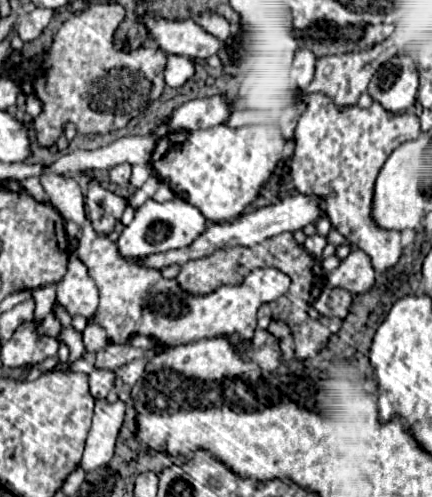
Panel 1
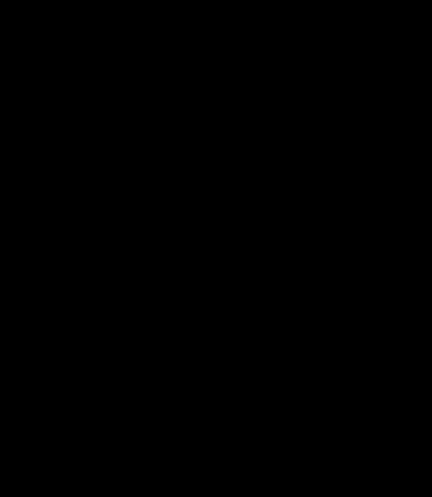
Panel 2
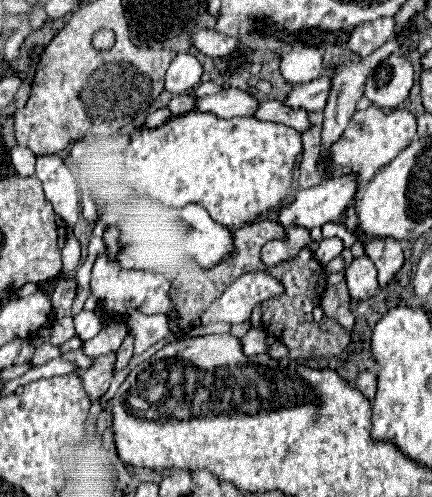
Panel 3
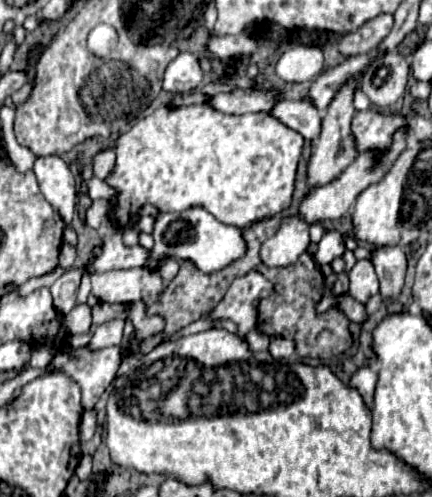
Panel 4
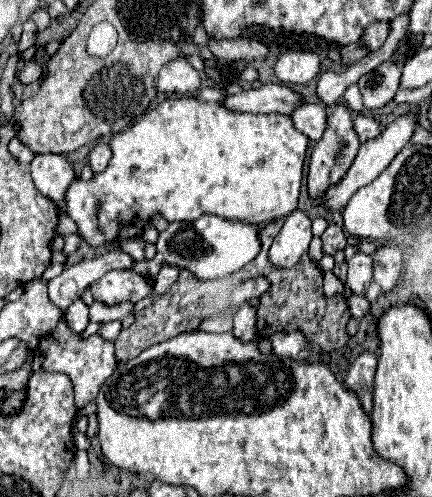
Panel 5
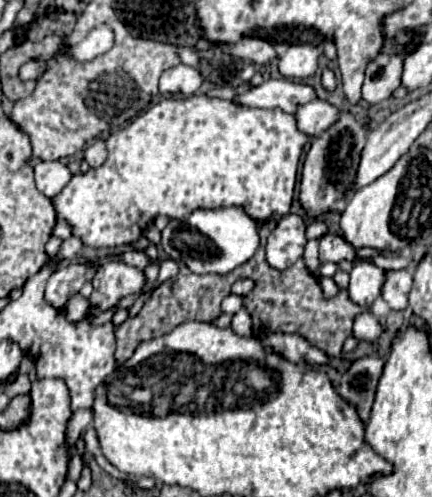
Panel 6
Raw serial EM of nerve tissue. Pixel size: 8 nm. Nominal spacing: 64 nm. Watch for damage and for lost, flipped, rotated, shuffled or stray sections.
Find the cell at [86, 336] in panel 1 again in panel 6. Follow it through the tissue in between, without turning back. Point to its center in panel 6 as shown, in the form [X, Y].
[78, 307]

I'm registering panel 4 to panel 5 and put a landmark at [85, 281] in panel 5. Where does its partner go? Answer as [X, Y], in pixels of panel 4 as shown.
[85, 279]

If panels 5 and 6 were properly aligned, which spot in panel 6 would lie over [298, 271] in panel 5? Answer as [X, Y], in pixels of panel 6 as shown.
[295, 275]

